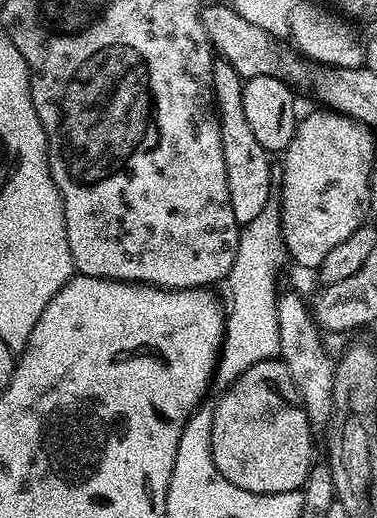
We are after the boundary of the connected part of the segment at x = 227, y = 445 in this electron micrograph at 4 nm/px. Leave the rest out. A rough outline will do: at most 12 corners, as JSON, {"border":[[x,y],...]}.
{"border":[[282,358],[211,413],[211,456],[249,493],[300,490],[313,424]]}

